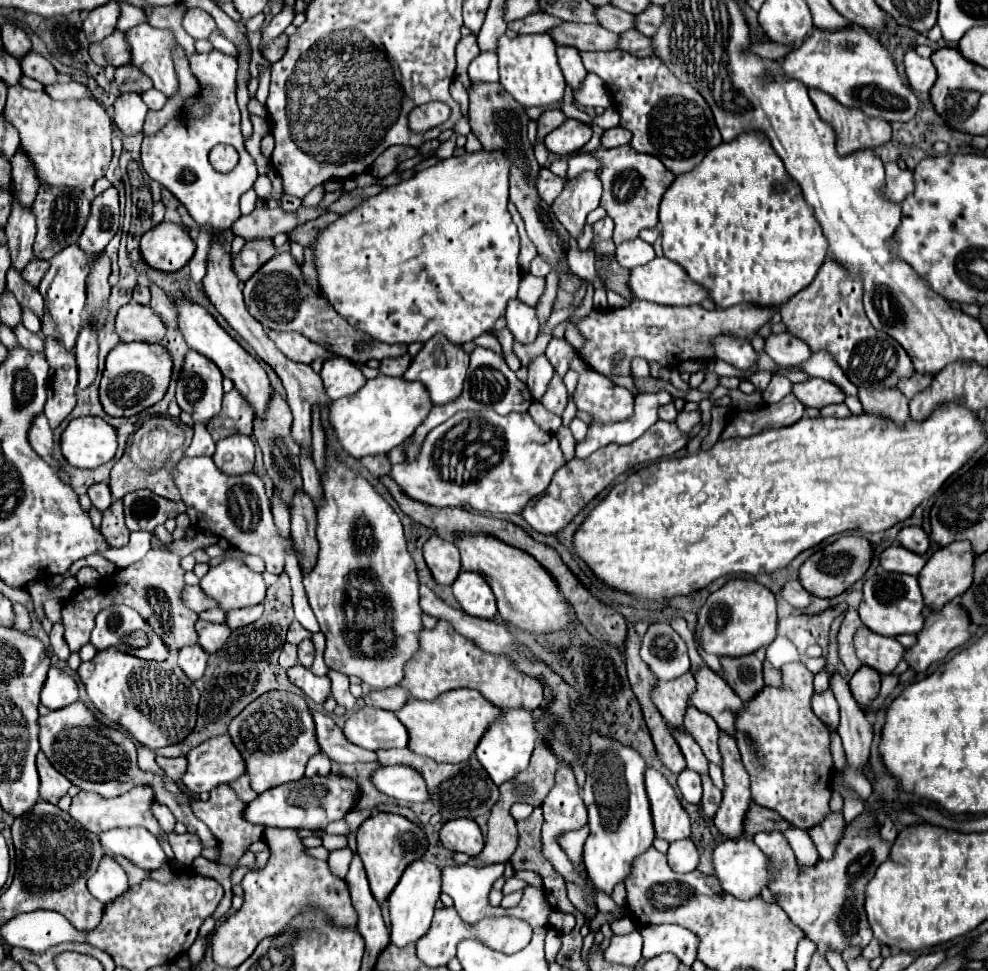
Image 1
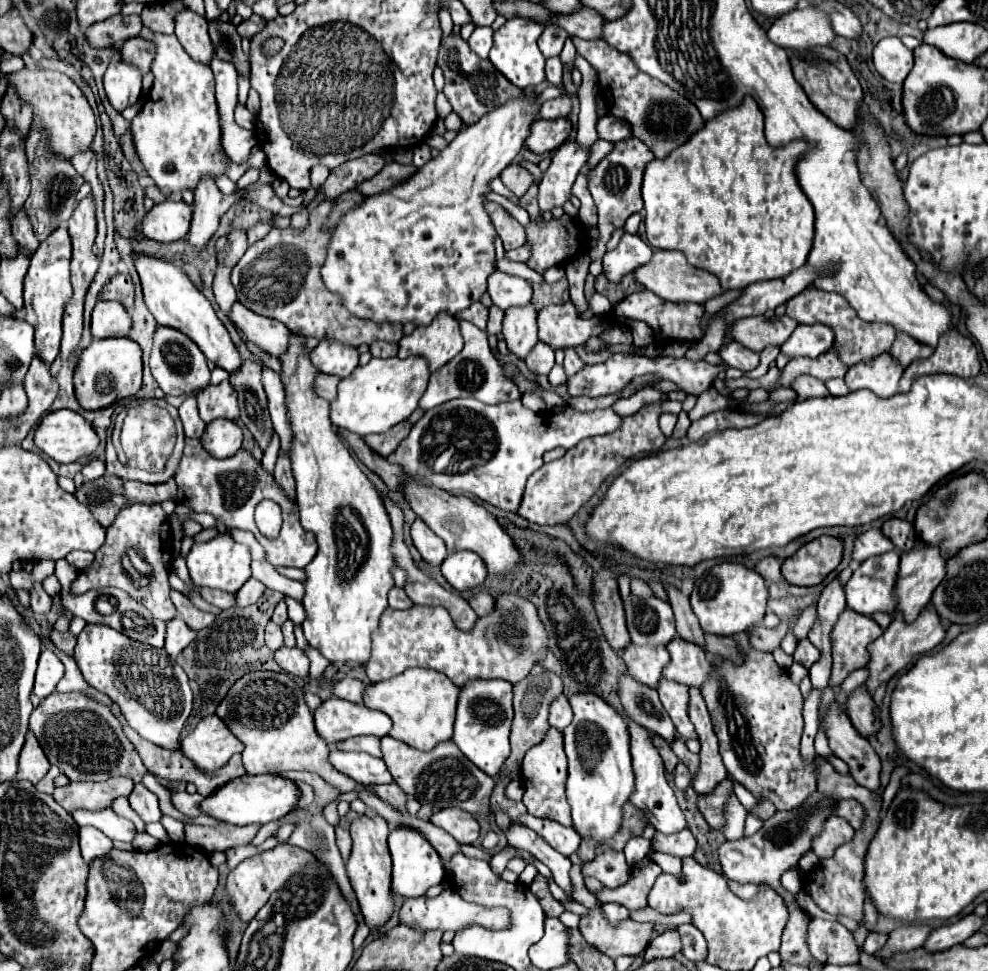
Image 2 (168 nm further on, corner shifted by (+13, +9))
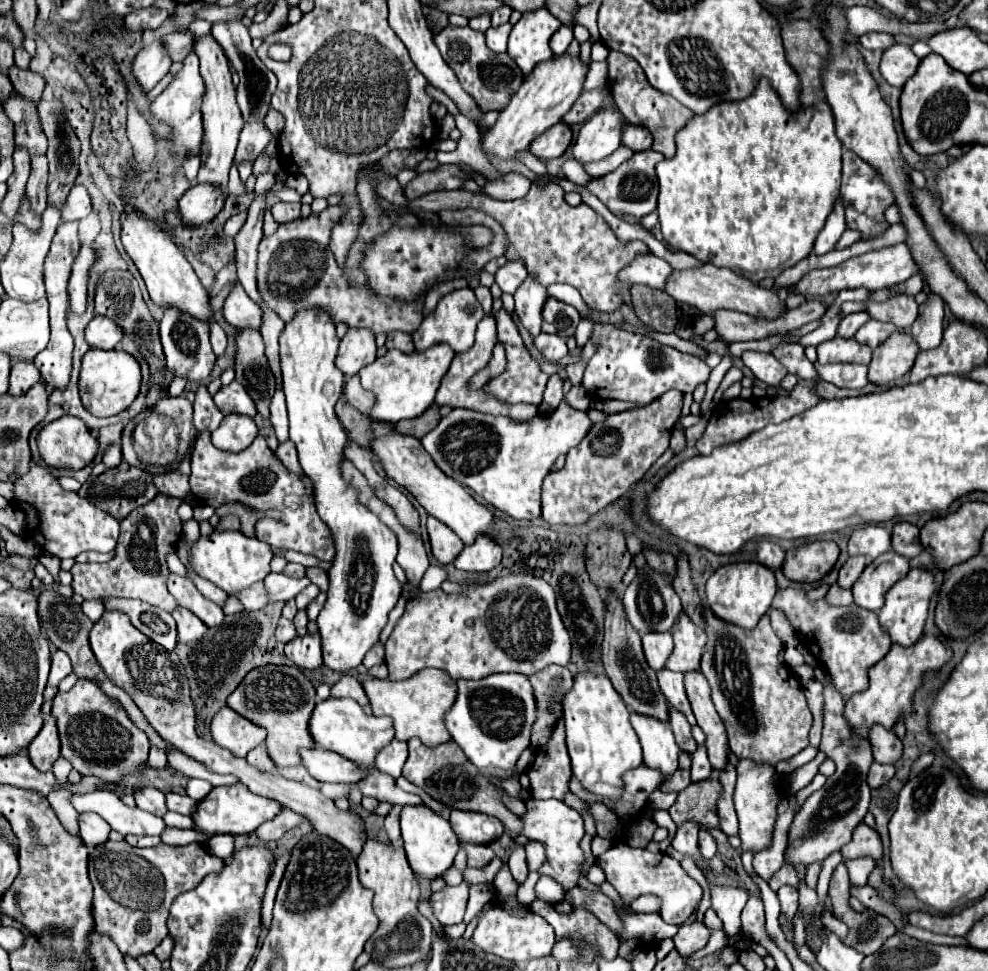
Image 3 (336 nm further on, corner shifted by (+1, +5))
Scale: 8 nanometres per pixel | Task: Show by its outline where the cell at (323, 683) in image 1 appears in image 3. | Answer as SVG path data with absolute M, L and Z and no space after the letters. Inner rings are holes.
M307 633L285 643L285 655L305 671L313 671L323 665L321 661L321 637L319 633Z

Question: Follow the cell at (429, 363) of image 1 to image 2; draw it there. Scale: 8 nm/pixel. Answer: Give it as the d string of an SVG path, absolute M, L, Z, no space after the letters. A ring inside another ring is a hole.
M437 315L431 325L415 327L411 335L399 341L397 357L423 357L429 363L429 371L435 373L461 349L463 339L459 333L459 319L451 319L451 315Z

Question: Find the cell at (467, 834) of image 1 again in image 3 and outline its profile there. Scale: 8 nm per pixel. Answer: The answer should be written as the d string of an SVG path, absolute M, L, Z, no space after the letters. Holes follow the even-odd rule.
M451 811L449 821L461 843L489 845L503 835L501 821L479 811Z

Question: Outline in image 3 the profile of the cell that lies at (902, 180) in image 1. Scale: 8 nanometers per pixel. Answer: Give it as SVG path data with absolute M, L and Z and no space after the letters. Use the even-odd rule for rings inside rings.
M847 229L841 236L840 240L838 241L836 249L837 250L844 249L852 245L854 242L859 241L860 238L861 234L859 233L859 231Z

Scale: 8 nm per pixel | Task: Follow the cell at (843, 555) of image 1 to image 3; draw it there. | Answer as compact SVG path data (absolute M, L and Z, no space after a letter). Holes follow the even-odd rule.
M835 541L803 543L793 551L787 551L783 561L783 575L797 583L813 583L825 577L839 557Z

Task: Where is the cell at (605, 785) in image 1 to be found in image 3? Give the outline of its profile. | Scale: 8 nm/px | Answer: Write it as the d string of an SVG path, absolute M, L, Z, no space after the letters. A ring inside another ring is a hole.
M589 671L575 675L573 687L565 693L561 705L573 775L587 791L595 791L597 795L613 799L619 797L623 791L621 775L643 761L639 739L629 723L631 711L623 699L619 699L619 693L605 675L593 675Z

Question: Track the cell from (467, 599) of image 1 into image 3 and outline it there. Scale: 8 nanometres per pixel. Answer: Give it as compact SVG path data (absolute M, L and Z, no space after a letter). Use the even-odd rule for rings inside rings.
M479 535L471 545L465 545L453 563L463 571L491 571L501 563L501 557L501 545L489 535Z

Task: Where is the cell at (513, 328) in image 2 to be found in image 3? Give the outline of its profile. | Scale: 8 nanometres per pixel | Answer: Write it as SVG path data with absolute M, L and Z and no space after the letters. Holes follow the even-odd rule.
M527 275L519 291L515 291L515 311L525 329L529 329L533 337L541 333L541 311L545 299L547 289L541 283L537 283L533 275Z

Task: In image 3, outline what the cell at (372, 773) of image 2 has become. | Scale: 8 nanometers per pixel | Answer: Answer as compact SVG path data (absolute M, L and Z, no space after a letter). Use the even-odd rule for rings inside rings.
M313 747L313 749L299 749L299 755L303 761L303 767L317 781L355 783L365 775L359 767L355 767L355 763L351 763L349 759L343 759L339 753L333 753L333 751Z

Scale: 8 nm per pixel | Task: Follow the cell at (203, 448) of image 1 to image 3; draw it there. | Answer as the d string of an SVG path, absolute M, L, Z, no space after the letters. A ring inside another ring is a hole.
M201 383L195 393L195 413L193 413L193 425L195 429L201 431L215 431L223 419L223 413L215 407L213 397L207 391L207 385Z

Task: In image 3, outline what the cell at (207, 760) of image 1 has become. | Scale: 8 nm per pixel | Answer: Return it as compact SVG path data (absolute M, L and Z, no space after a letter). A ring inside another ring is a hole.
M225 705L211 721L211 735L217 745L229 749L233 755L245 757L265 739L267 731Z

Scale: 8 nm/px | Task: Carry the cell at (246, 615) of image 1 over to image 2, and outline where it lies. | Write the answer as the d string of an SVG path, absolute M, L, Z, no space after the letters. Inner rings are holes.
M251 577L251 579L237 591L237 595L235 595L235 607L249 607L249 605L253 605L253 603L263 595L263 591L265 591L265 585Z

